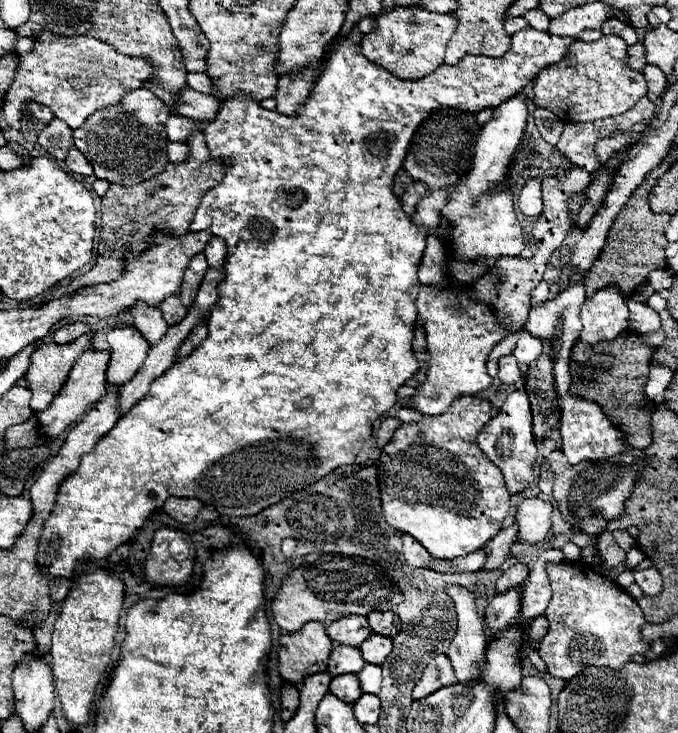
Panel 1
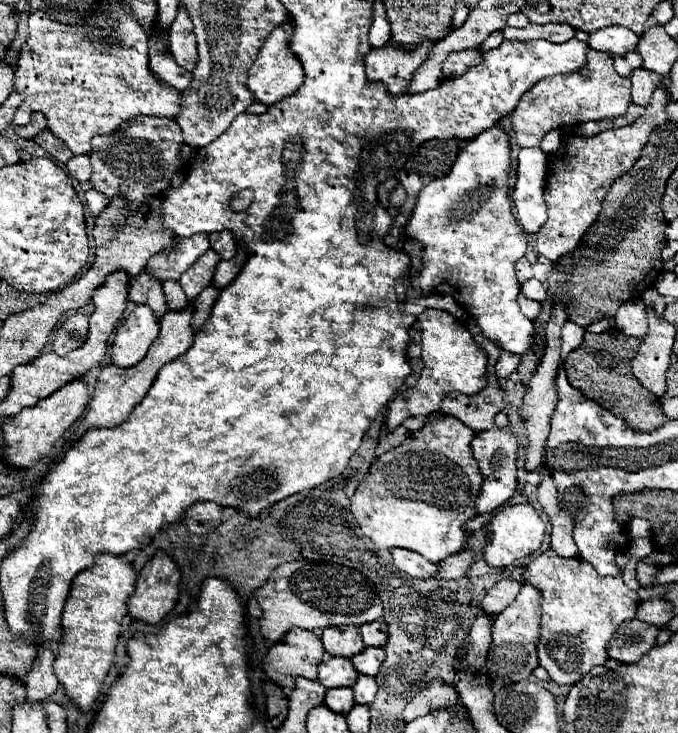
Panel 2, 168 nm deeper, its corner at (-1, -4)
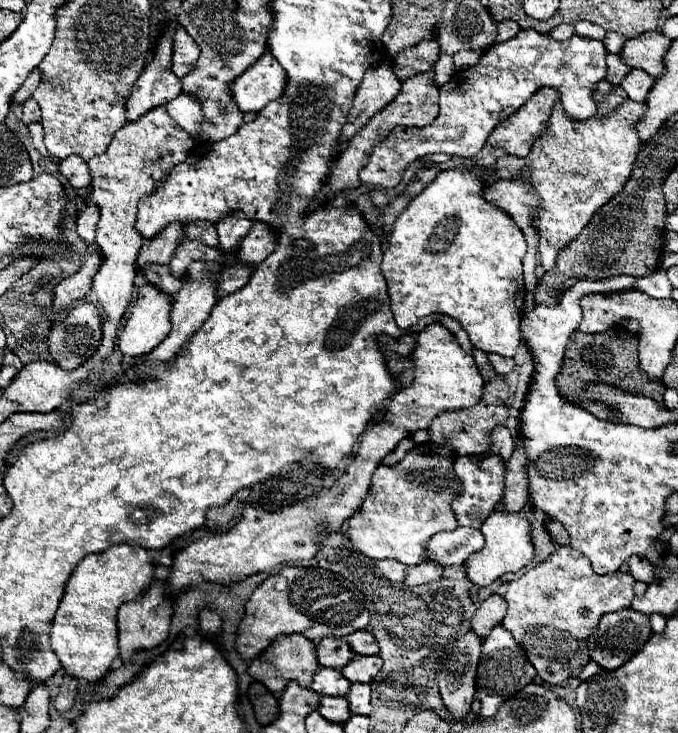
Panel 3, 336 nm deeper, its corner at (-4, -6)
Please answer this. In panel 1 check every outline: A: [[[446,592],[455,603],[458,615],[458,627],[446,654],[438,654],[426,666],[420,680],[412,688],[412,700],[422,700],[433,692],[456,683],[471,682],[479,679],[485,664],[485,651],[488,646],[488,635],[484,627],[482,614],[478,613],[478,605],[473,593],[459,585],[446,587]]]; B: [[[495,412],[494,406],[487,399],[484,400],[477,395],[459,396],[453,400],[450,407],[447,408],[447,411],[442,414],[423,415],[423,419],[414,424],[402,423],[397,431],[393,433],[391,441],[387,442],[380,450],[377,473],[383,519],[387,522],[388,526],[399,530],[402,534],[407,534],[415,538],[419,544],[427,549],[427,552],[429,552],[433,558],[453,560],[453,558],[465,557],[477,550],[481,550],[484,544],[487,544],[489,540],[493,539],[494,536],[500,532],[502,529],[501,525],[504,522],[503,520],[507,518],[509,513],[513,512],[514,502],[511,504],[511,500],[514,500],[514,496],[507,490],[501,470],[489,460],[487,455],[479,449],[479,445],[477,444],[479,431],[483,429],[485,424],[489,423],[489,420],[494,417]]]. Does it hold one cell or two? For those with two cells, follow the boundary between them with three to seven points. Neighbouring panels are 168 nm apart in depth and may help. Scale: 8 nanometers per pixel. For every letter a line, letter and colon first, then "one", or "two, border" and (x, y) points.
A: two, border (446, 654), (452, 665), (457, 682)
B: one

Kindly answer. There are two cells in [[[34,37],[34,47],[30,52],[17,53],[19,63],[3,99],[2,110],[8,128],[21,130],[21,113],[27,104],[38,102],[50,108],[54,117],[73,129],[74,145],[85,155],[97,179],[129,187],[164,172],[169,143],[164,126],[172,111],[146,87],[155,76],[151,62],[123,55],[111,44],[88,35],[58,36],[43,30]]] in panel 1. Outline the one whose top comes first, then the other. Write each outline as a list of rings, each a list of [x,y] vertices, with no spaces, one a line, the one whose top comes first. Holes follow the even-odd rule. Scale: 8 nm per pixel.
[[[48,30],[34,34],[35,43],[30,52],[17,53],[19,63],[10,88],[5,94],[3,115],[8,128],[21,130],[21,113],[29,103],[38,102],[51,109],[54,117],[63,120],[73,131],[83,126],[88,116],[96,110],[119,104],[128,92],[144,88],[154,80],[155,70],[146,59],[119,53],[111,44],[88,35],[58,36]]]
[[[147,87],[139,88],[128,92],[116,106],[101,108],[88,116],[83,126],[73,131],[74,145],[85,155],[97,179],[105,179],[109,183],[120,184],[120,186],[135,186],[139,182],[158,176],[165,170],[168,163],[167,145],[169,141],[164,126],[169,116],[172,116],[172,111],[157,95]]]

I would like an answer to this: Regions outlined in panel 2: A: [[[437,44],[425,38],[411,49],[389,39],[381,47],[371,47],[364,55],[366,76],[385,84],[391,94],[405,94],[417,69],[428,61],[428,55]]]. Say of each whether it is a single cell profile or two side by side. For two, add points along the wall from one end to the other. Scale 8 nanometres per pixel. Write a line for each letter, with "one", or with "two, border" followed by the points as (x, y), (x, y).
A: one

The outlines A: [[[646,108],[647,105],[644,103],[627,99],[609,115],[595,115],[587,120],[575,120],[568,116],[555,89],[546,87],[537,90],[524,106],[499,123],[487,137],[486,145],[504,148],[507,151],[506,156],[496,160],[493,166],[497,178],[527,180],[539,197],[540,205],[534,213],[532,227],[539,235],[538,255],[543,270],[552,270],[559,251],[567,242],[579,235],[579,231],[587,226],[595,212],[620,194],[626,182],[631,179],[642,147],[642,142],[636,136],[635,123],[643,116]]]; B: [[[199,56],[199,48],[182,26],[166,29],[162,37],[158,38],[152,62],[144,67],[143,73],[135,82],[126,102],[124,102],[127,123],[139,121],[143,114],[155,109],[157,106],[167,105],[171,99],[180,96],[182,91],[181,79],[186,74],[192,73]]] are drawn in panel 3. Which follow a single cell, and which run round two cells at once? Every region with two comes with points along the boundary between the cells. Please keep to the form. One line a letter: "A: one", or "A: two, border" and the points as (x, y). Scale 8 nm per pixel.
A: two, border (559, 101), (552, 105), (545, 129), (534, 140), (528, 152), (523, 156), (507, 153)
B: two, border (175, 28), (172, 38), (170, 69), (180, 79)

